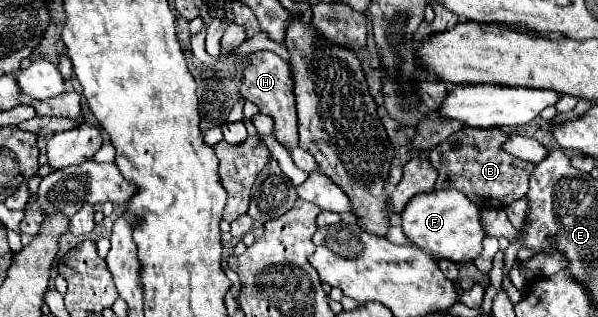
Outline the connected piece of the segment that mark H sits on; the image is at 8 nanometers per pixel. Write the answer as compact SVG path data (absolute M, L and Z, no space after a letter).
M257 51L247 57L247 67L243 71L243 87L241 95L255 103L261 113L269 115L275 121L275 139L291 153L295 165L307 173L319 171L319 165L315 163L315 157L299 147L299 133L297 133L297 107L295 107L295 93L293 93L293 73L289 61L281 59L279 55L271 51Z

